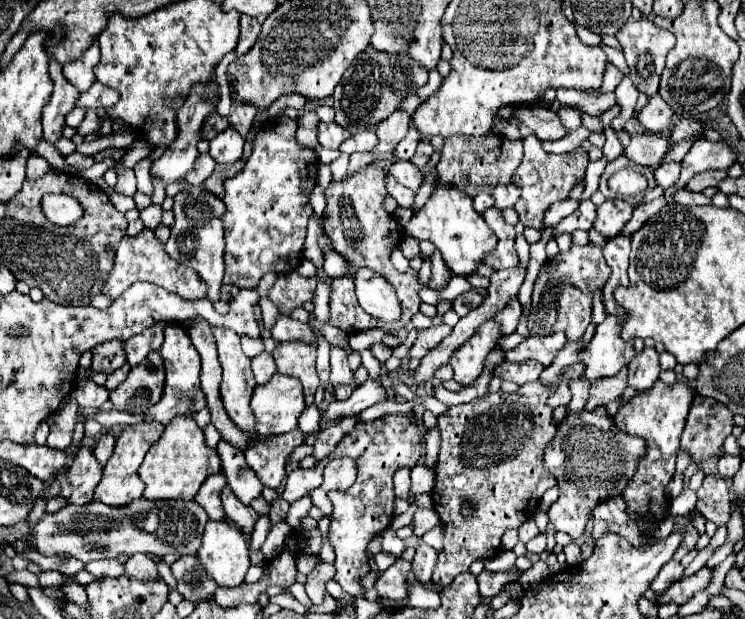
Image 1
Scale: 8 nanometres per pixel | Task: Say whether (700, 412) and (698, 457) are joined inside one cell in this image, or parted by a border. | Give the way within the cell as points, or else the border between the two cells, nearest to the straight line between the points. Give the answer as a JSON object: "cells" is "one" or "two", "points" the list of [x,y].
{"cells":"one","points":[[703,434]]}

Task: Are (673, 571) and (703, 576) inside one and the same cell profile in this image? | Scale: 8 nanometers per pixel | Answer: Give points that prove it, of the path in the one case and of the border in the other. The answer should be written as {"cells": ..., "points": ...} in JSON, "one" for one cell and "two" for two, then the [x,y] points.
{"cells":"two","points":[[657,595],[662,594],[662,592],[665,592],[673,583],[680,581],[684,576]]}

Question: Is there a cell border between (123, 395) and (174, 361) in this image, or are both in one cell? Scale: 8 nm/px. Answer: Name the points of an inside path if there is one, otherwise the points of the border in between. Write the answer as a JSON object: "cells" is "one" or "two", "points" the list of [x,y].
{"cells":"two","points":[[144,414],[151,407],[154,407],[163,396],[166,374],[164,374],[164,361],[159,352]]}

